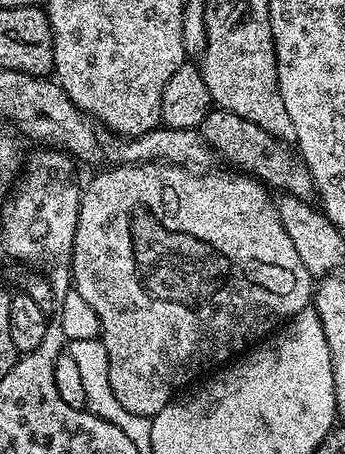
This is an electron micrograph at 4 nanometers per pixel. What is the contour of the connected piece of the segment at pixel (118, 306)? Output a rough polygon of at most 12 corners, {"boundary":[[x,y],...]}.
{"boundary":[[268,187],[81,192],[73,290],[152,419],[310,305]]}

